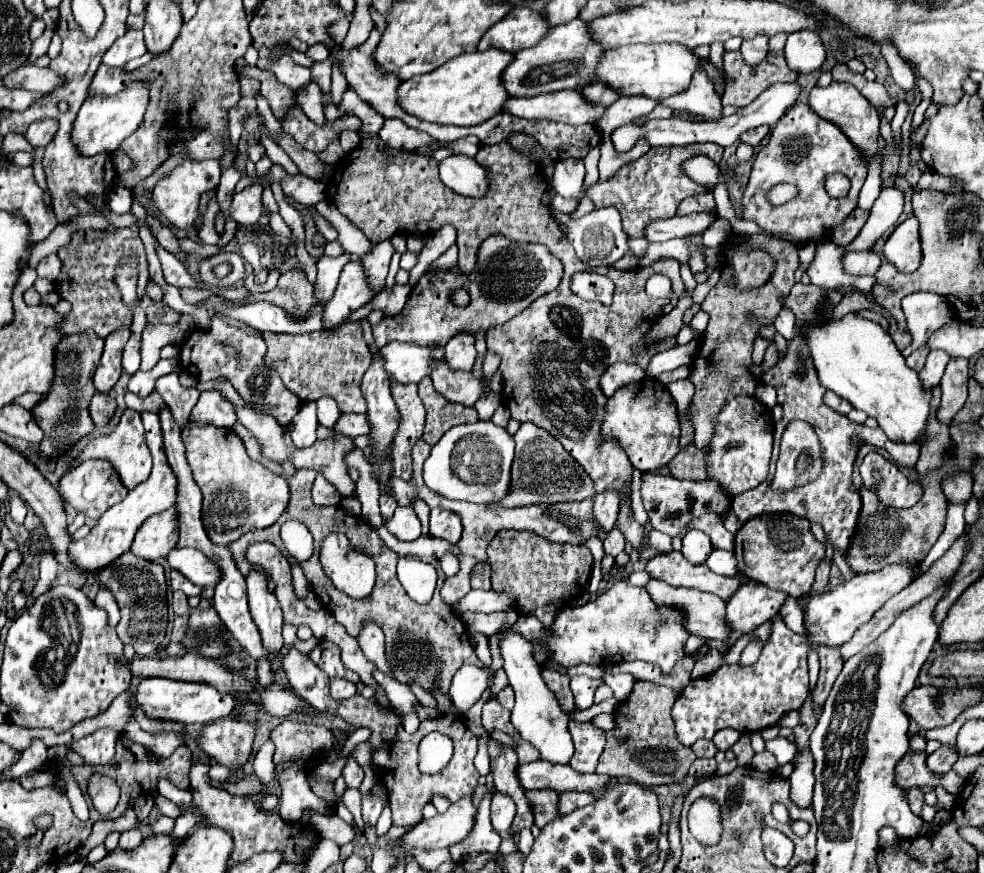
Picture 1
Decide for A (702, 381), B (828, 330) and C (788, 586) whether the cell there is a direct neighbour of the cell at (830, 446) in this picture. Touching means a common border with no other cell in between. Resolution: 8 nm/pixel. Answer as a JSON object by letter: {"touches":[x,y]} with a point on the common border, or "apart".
{"A":{"touches":[768,368]},"B":{"touches":[810,357]},"C":{"touches":[778,513]}}

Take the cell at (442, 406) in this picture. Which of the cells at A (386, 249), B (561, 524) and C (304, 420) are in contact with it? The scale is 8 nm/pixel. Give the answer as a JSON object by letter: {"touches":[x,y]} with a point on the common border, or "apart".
{"A":"apart","B":{"touches":[425,442]},"C":"apart"}

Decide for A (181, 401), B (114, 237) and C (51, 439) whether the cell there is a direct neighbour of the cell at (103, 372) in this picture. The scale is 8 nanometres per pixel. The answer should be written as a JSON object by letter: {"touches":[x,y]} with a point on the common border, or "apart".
{"A":"apart","B":{"touches":[116,330]},"C":{"touches":[97,366]}}

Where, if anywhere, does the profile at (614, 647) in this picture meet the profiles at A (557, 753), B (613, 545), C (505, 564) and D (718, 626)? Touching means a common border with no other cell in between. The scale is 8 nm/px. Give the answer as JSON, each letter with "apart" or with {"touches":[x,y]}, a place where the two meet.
{"A":{"touches":[519,634]},"B":"apart","C":{"touches":[539,619]},"D":{"touches":[670,605]}}

